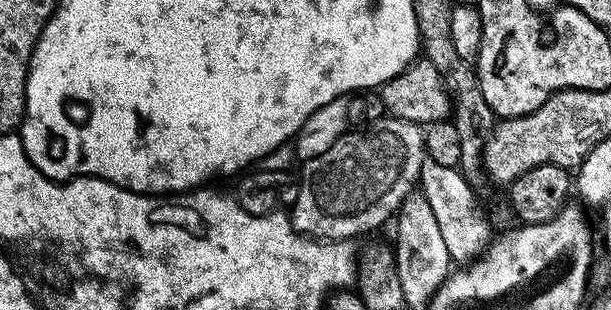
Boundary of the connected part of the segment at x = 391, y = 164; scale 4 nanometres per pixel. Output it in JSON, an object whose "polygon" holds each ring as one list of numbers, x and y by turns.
{"polygon":[[385,115,380,119,372,122,374,125,370,127,369,133,353,133,346,132,337,142,333,143,327,151,323,151,321,155,306,160,299,169,301,186,299,187,299,199,295,199,295,203,291,206,291,220,293,222,293,230,297,233,303,233,307,237,328,241,343,241,346,239,357,239,360,233,365,233,368,229,377,229,385,220,392,218,397,210,401,208,403,199,407,194,414,192,415,186,418,184,421,175,421,164,425,161,425,134,422,126,411,122,404,122,403,119,397,119]]}

